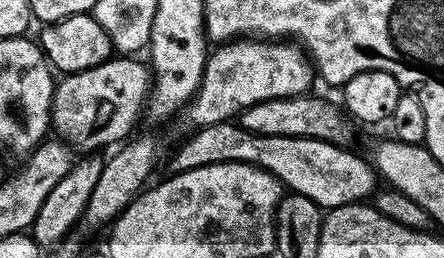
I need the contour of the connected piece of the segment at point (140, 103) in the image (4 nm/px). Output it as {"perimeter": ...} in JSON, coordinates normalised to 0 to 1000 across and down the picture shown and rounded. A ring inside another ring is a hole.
{"perimeter":[[[255,221],[212,267],[144,291],[137,310],[117,357],[113,492],[155,574],[189,585],[180,593],[216,593],[241,554],[286,543],[304,512],[297,504],[315,446],[320,461],[327,442],[342,333],[336,248],[313,244],[306,221]]]}

